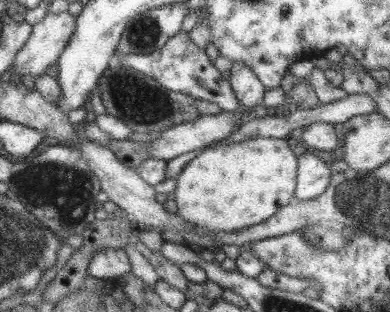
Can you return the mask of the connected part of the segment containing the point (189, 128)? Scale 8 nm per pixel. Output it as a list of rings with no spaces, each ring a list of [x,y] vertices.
[[[221,109],[217,114],[199,114],[193,122],[176,124],[160,132],[157,139],[145,144],[149,158],[159,158],[167,162],[175,156],[199,151],[203,146],[221,141],[241,125],[234,113]]]

